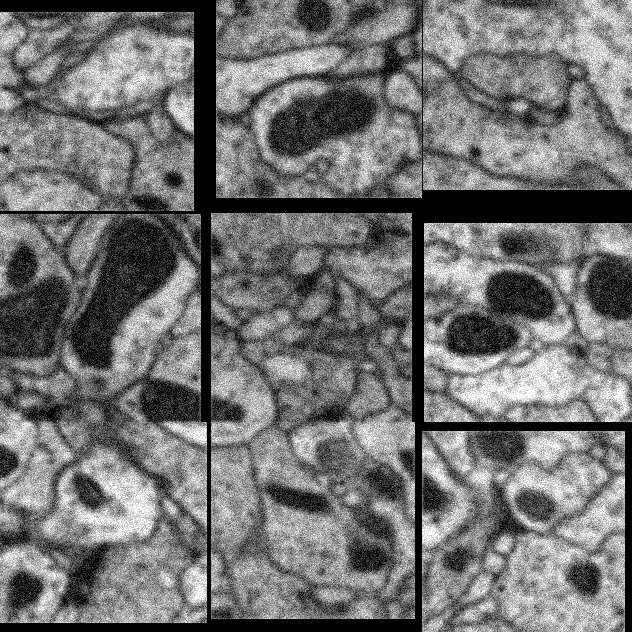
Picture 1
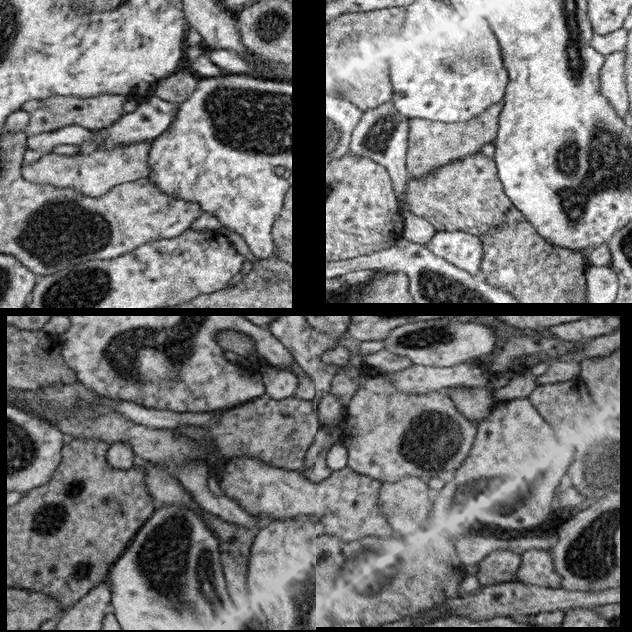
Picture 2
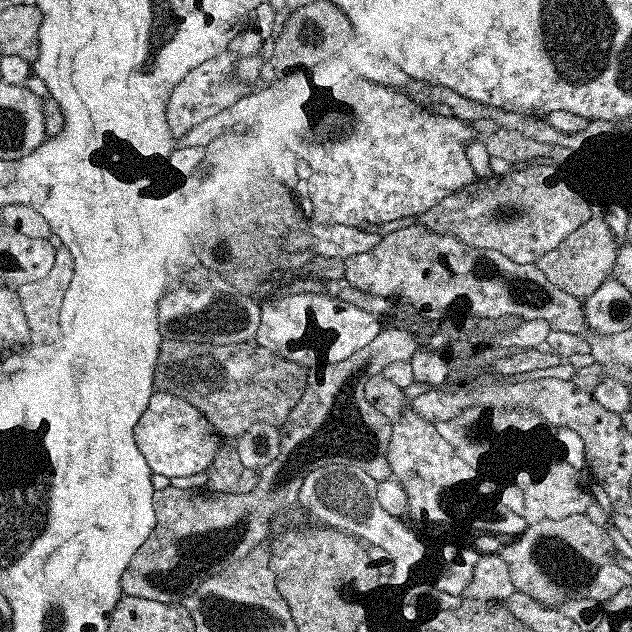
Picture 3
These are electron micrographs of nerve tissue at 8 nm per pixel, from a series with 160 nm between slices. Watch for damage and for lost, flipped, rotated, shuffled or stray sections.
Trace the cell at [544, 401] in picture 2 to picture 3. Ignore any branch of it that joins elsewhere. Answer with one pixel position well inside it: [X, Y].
[198, 533]

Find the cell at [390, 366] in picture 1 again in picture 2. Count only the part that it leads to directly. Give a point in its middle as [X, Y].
[476, 403]

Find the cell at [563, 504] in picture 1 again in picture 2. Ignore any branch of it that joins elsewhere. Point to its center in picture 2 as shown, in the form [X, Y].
[404, 504]

